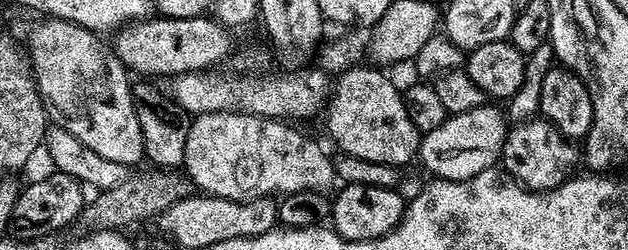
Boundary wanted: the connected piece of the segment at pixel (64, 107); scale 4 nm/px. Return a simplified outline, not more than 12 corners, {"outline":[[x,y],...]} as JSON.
{"outline":[[39,18],[25,52],[48,121],[109,162],[144,159],[128,69]]}

